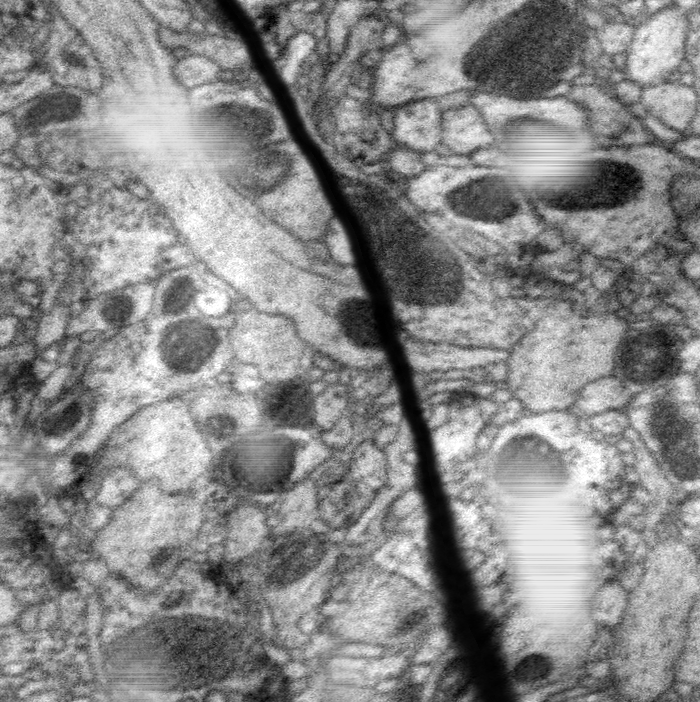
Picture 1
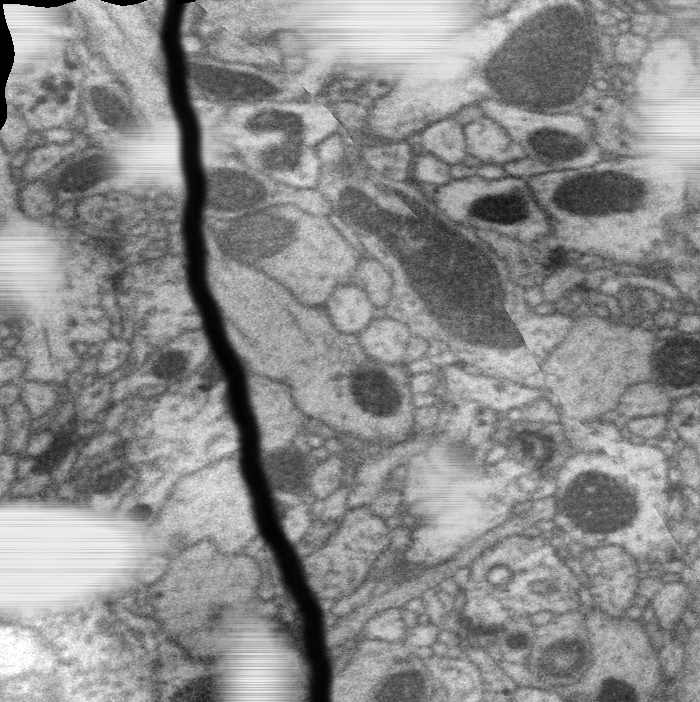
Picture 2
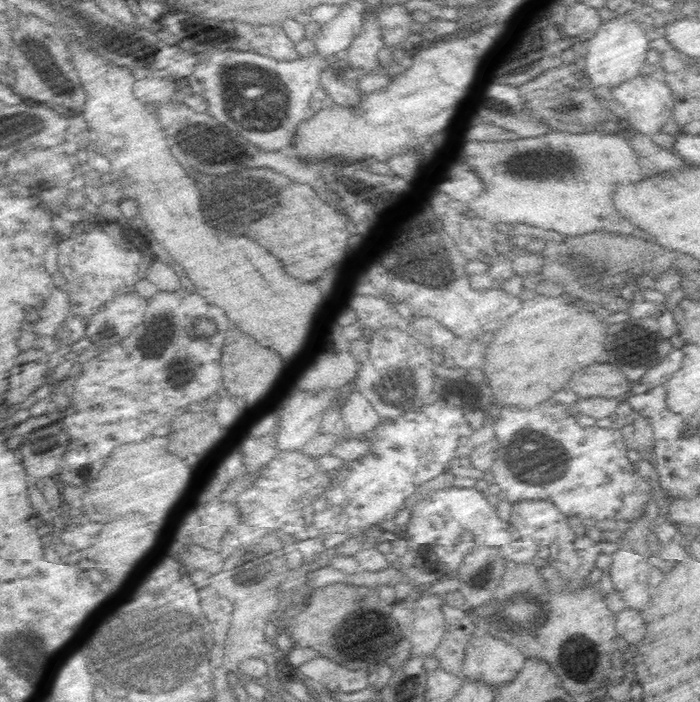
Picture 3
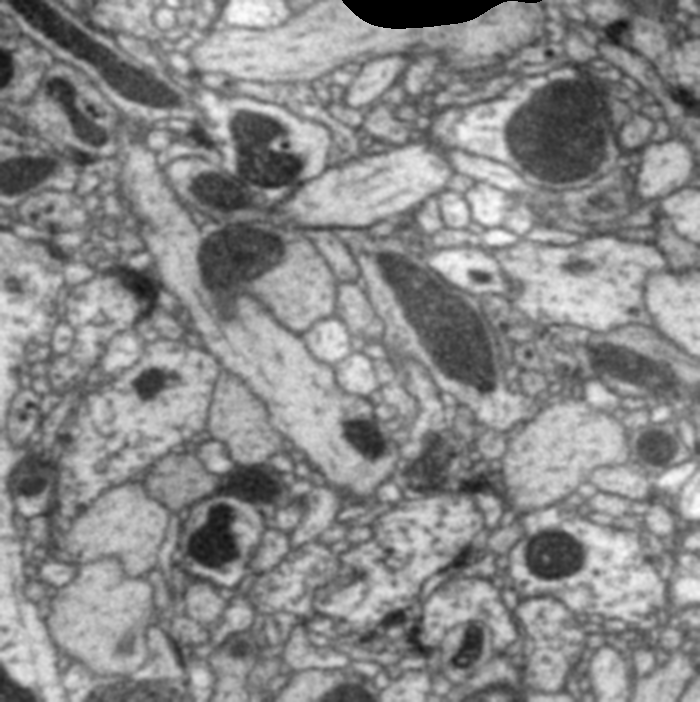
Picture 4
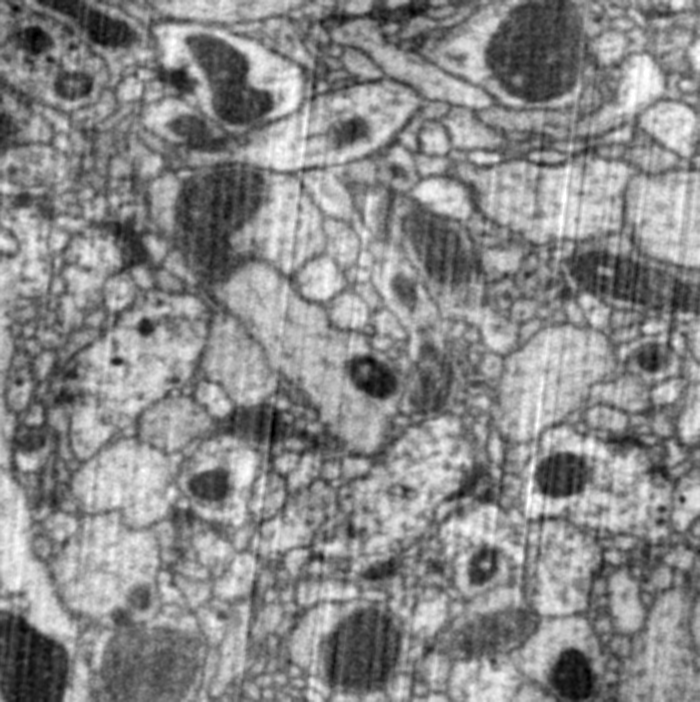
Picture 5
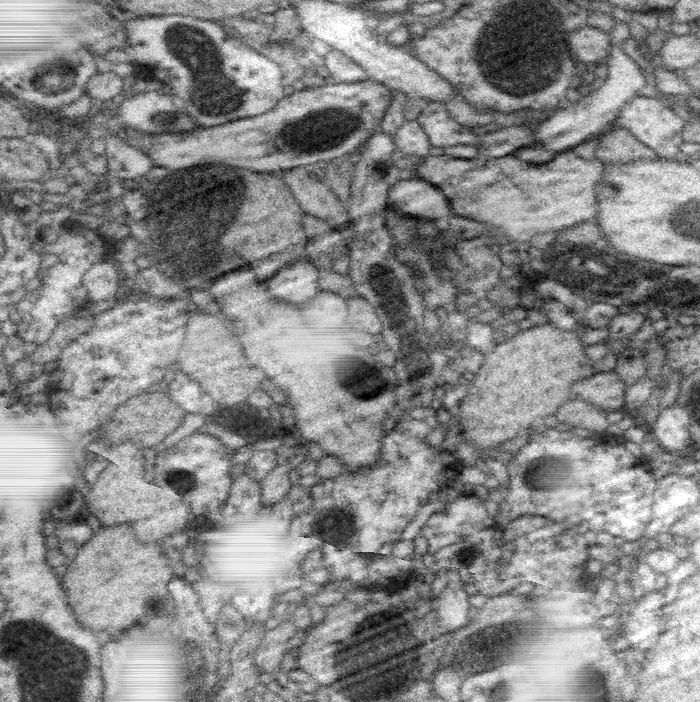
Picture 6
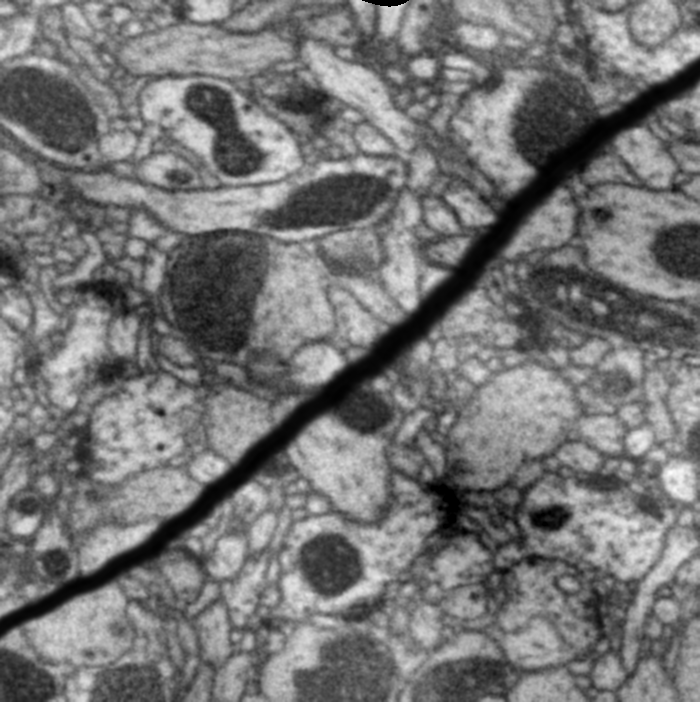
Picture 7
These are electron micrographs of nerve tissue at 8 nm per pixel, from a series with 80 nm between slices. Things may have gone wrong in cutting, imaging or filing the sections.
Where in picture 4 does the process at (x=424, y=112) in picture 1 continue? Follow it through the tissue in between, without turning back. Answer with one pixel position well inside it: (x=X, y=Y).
(x=454, y=206)

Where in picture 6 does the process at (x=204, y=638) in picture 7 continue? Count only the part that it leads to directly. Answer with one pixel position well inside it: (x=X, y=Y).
(x=254, y=598)

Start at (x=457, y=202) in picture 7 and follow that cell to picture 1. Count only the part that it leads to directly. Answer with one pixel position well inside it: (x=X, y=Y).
(x=464, y=129)

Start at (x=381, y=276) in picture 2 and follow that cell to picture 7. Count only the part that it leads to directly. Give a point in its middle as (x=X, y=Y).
(x=356, y=325)

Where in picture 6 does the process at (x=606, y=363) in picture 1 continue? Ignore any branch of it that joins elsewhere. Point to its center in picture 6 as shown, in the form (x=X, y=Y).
(x=525, y=379)

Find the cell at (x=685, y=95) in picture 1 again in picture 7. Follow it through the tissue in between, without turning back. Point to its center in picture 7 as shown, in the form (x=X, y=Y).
(x=649, y=158)

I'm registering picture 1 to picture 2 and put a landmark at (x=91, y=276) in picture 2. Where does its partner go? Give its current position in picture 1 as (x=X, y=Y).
(x=43, y=219)

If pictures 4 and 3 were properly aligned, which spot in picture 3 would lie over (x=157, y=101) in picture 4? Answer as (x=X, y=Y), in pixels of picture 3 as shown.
(x=129, y=52)

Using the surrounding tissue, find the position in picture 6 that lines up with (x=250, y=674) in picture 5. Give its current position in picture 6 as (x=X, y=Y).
(x=268, y=680)

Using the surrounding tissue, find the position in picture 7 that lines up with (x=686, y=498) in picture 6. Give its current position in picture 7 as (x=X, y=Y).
(x=693, y=542)

